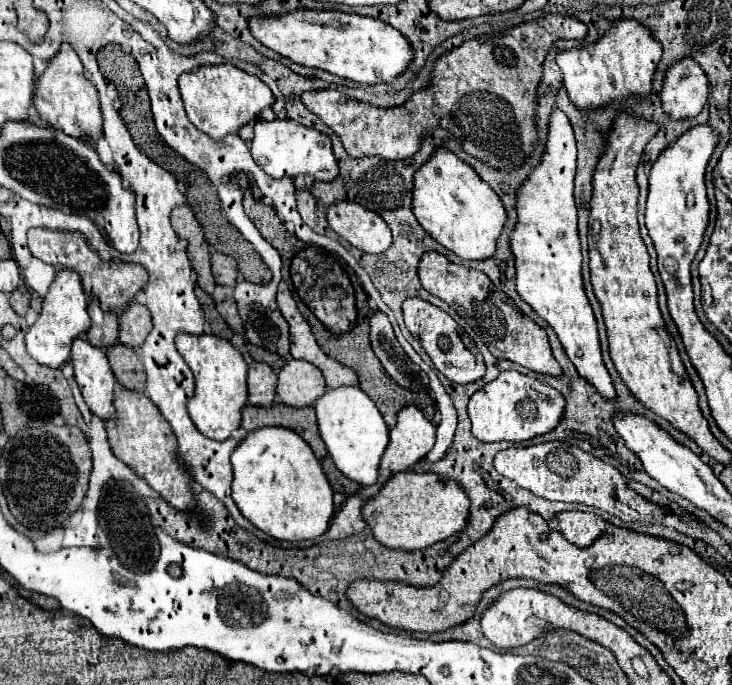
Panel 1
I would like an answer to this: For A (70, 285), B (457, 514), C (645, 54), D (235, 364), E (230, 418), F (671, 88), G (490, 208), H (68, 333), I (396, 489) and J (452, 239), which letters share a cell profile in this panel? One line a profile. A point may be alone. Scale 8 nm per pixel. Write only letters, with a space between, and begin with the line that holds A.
A H
B I
C
D E
F
G J

